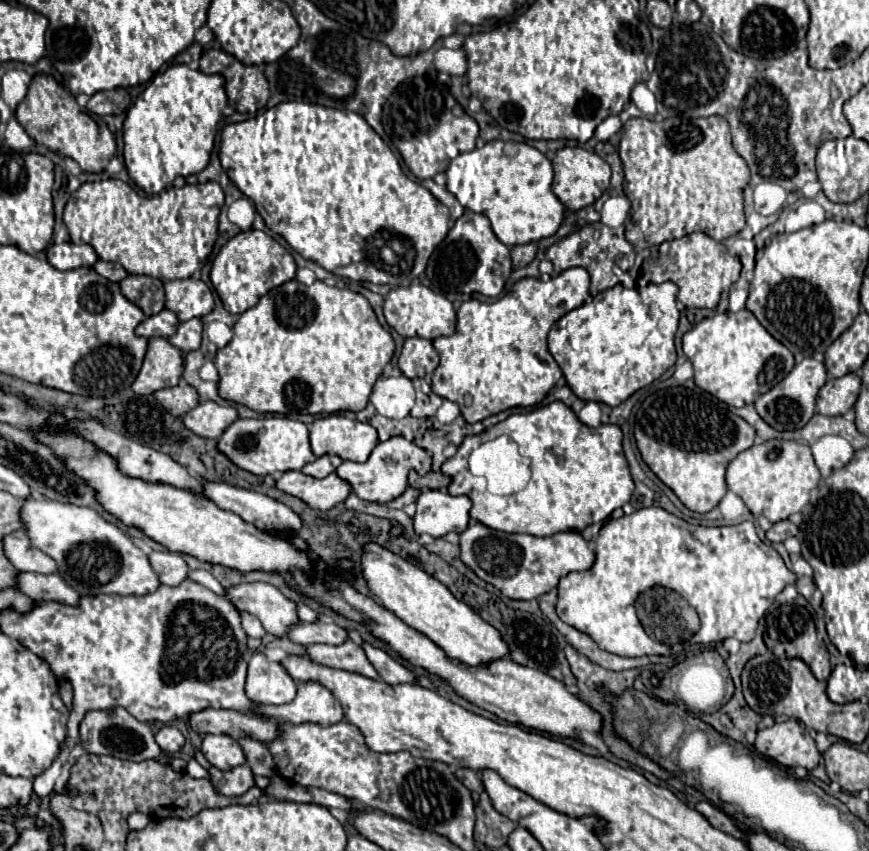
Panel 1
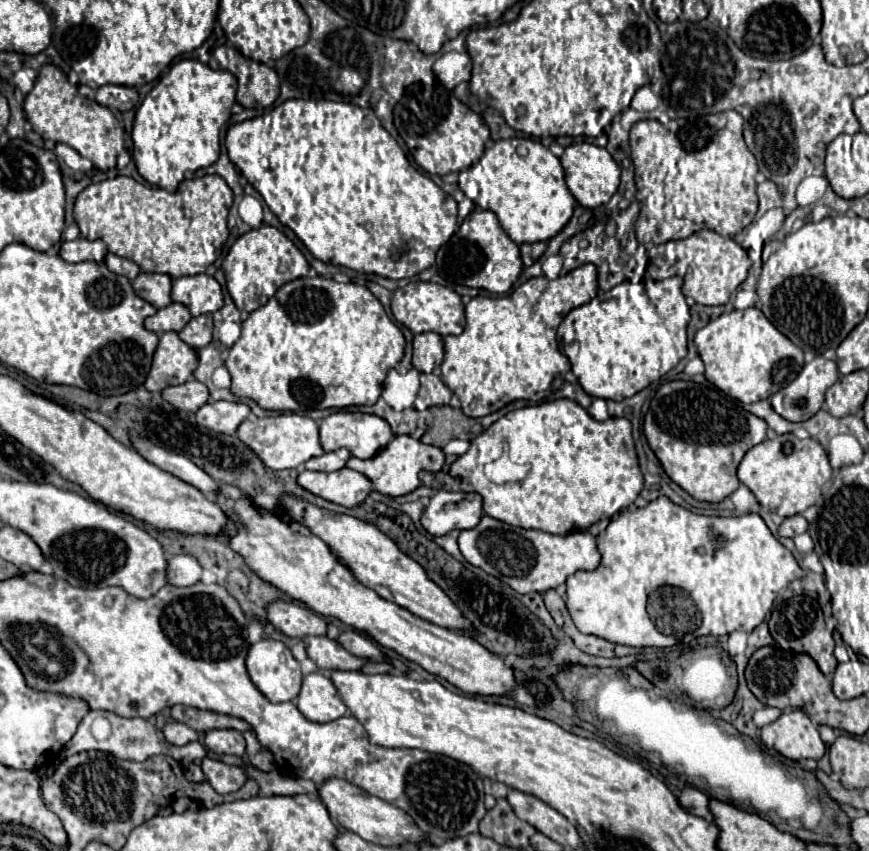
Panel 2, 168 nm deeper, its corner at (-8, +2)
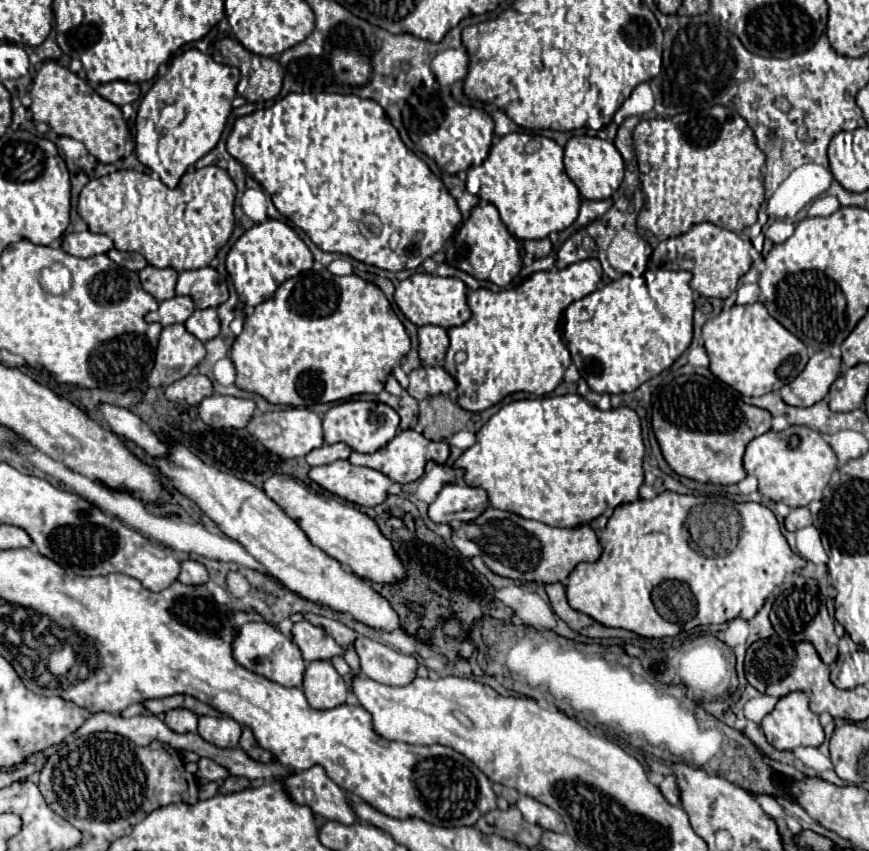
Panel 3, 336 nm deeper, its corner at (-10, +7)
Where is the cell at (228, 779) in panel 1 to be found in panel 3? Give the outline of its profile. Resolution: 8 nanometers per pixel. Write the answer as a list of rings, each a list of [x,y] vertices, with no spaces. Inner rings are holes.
[[[202,757],[202,759],[198,761],[196,777],[198,777],[200,781],[222,781],[222,779],[228,777],[228,771],[226,771],[222,765],[214,763],[212,759]]]

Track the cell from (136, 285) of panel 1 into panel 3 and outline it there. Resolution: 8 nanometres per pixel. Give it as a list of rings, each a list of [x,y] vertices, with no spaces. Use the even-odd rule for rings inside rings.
[[[144,267],[140,271],[140,281],[142,281],[142,287],[160,303],[160,301],[166,301],[166,299],[172,299],[176,293],[174,293],[174,287],[176,287],[176,279],[178,279],[178,273],[174,269],[158,269],[158,267]]]

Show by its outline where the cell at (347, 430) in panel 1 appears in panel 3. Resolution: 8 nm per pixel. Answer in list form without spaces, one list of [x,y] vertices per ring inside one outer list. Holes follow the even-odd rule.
[[[344,401],[334,407],[324,415],[324,443],[334,445],[334,443],[346,443],[358,453],[374,453],[380,447],[384,447],[398,431],[400,417],[398,413],[388,407],[386,403],[380,401]]]

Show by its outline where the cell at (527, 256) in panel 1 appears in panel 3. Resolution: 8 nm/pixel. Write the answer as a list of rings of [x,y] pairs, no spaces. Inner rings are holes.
[[[538,239],[538,241],[524,241],[524,251],[528,259],[540,259],[550,255],[552,251],[552,243],[550,239]]]

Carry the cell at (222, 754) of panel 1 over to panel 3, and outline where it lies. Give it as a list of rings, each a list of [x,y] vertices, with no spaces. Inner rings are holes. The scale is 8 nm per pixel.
[[[228,715],[198,717],[198,735],[216,747],[236,747],[242,727]]]

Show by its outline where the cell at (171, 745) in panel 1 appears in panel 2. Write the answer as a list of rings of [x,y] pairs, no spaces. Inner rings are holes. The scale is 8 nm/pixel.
[[[168,722],[168,724],[164,726],[164,738],[166,738],[170,744],[174,744],[174,746],[184,746],[184,744],[188,744],[188,742],[198,740],[198,734],[196,734],[190,726],[186,726],[186,724],[182,724],[182,722]]]

